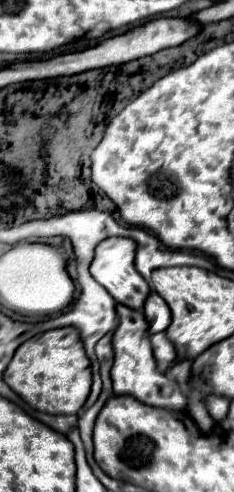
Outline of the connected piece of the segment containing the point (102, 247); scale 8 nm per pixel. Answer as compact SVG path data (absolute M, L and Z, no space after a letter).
M109 237L101 241L95 249L95 259L91 263L91 275L95 277L97 283L101 283L109 295L131 309L143 309L145 297L151 293L147 281L137 273L135 269L135 241L133 239L123 239L123 237Z

